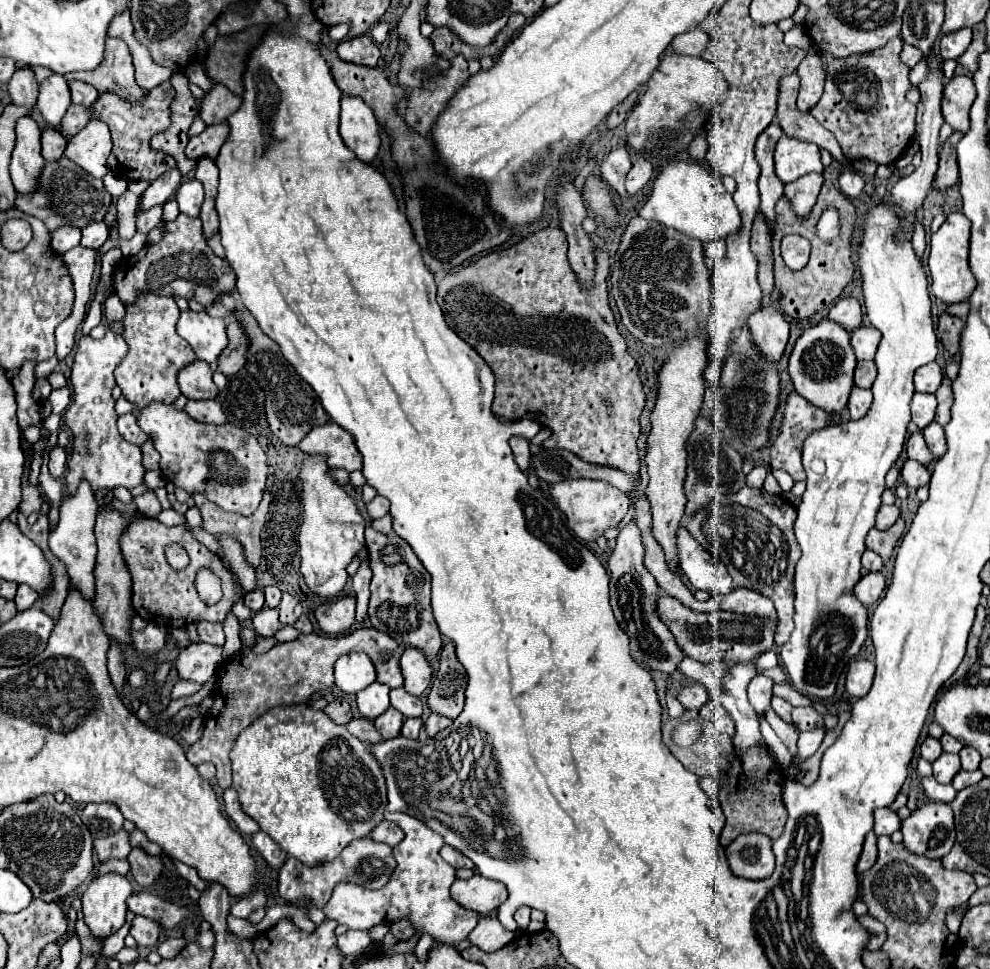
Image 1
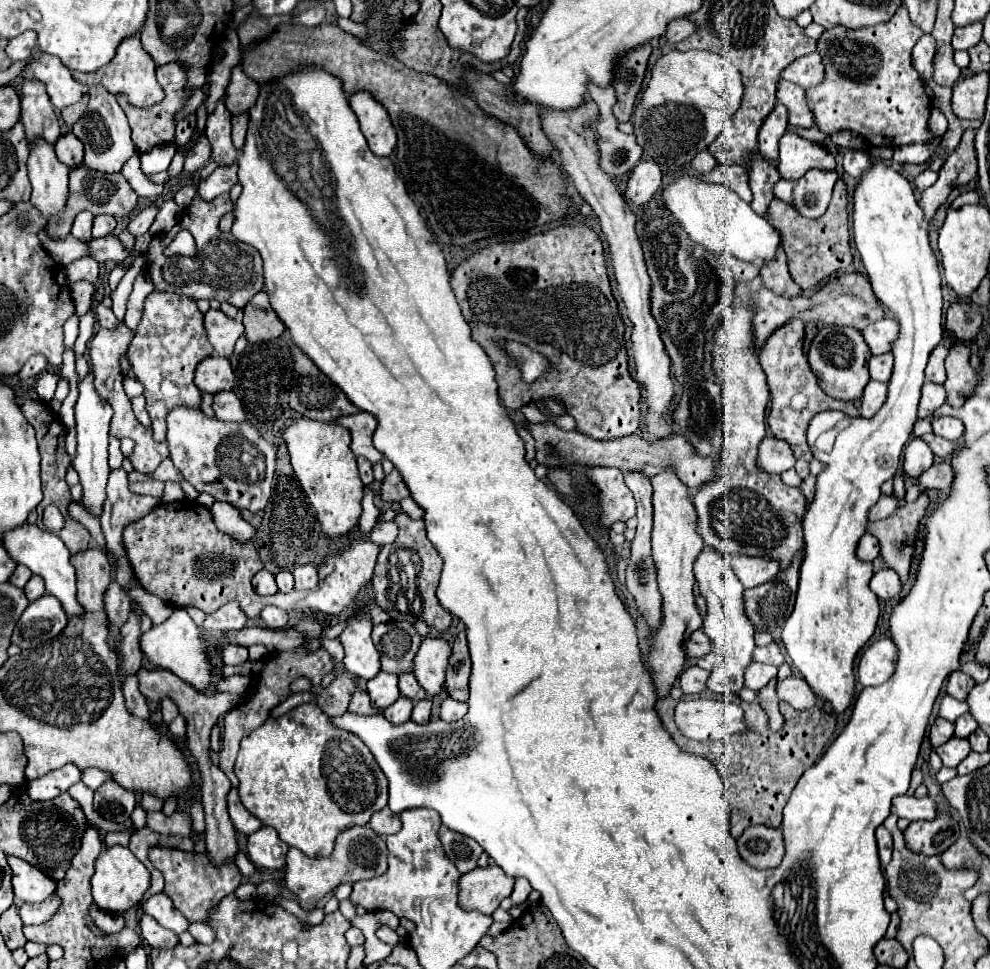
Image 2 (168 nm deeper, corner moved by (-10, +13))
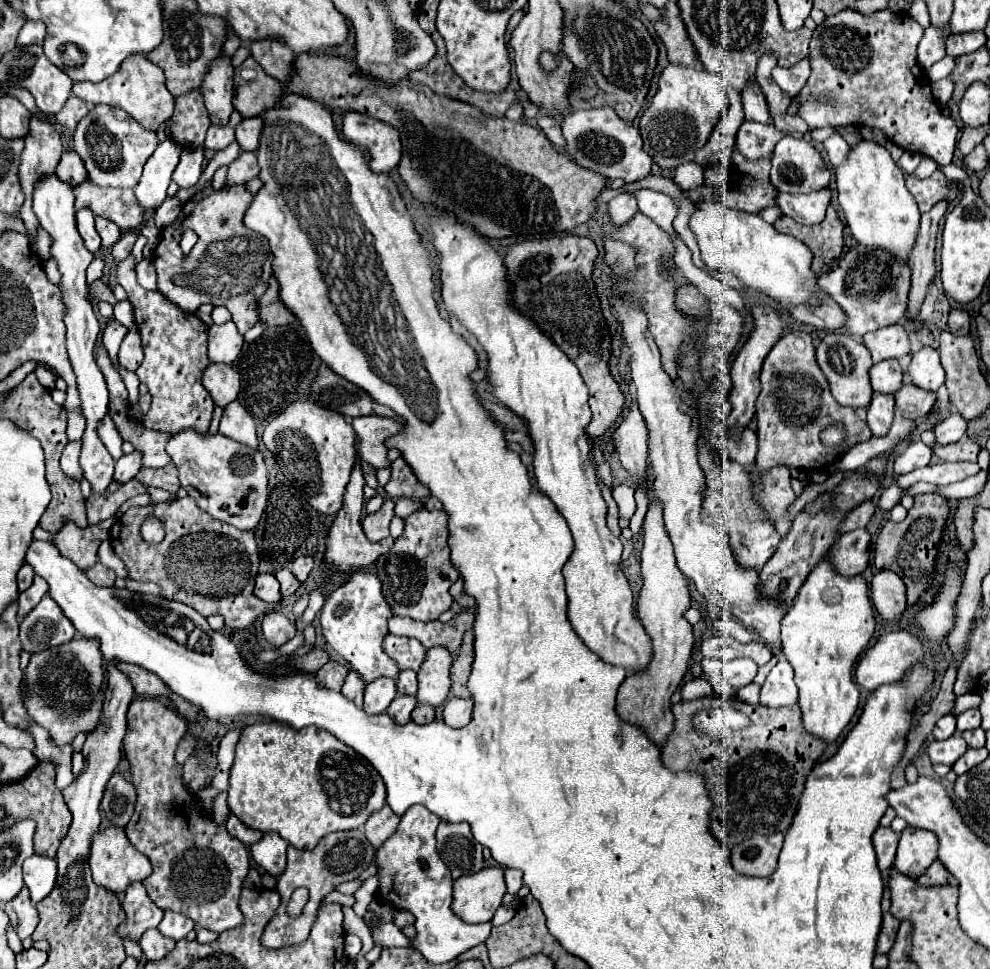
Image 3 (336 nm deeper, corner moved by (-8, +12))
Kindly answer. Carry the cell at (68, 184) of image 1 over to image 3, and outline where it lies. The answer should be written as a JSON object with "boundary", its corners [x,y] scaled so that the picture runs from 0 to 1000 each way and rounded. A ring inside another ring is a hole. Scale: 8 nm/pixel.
{"boundary":[[[90,185],[76,191],[76,216],[92,216],[96,222],[114,228],[122,238],[140,236],[144,230],[144,216],[134,195],[100,193]]]}

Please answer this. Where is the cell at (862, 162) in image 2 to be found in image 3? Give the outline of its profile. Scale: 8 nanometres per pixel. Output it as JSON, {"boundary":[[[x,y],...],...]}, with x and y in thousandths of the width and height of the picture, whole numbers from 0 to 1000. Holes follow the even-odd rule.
{"boundary":[[[845,137],[845,139],[841,139],[841,141],[837,141],[837,143],[833,146],[833,154],[835,154],[837,166],[839,166],[839,170],[841,170],[841,172],[849,170],[849,168],[854,166],[856,158],[860,156],[860,152],[854,148],[854,143],[852,143],[847,137]]]}

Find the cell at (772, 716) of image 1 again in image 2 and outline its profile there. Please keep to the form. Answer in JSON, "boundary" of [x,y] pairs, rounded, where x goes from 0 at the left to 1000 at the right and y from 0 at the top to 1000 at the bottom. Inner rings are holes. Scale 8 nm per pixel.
{"boundary":[[[785,700],[779,703],[769,712],[767,712],[767,723],[777,741],[777,749],[781,754],[789,751],[789,735],[787,735],[787,721],[784,715]]]}

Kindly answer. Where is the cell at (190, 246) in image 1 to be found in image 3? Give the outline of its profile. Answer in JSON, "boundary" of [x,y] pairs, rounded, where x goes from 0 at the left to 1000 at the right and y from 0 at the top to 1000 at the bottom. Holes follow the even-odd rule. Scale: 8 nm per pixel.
{"boundary":[[[237,191],[235,195],[215,197],[213,201],[189,207],[183,224],[163,238],[163,251],[155,261],[159,298],[173,313],[191,323],[197,323],[205,313],[225,315],[233,321],[235,333],[243,344],[262,331],[258,319],[262,307],[270,298],[276,269],[276,261],[268,245],[247,236],[243,228],[254,203],[256,201],[249,199],[247,191]],[[223,226],[229,226],[229,230],[223,230]],[[187,234],[193,234],[201,243],[201,249],[195,255],[195,263],[191,265],[187,265],[181,257],[181,245]],[[191,282],[201,282],[201,286],[187,286]]]}

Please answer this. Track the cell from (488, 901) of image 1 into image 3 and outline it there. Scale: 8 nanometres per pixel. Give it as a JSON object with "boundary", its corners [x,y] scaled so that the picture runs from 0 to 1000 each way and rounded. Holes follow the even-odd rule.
{"boundary":[[[490,895],[478,903],[468,903],[458,911],[458,942],[470,953],[490,953],[506,934],[510,905],[506,895]]]}

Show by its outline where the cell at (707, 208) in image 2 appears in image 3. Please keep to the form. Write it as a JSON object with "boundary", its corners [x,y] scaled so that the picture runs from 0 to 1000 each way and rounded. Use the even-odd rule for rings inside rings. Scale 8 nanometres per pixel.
{"boundary":[[[702,209],[702,218],[696,224],[696,236],[702,240],[704,253],[708,257],[708,265],[712,273],[720,280],[736,280],[740,282],[748,292],[753,292],[761,300],[769,300],[775,307],[781,307],[789,315],[805,315],[805,313],[825,313],[821,307],[821,298],[825,298],[823,282],[819,282],[819,267],[821,261],[803,245],[791,243],[781,236],[775,228],[771,228],[763,220],[753,220],[748,216],[732,214],[730,209]]]}

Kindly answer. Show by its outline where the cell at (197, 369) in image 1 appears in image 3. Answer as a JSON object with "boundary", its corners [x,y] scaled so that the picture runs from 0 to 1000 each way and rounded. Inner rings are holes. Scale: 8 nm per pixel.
{"boundary":[[[213,375],[205,385],[205,399],[215,410],[217,418],[227,420],[241,408],[241,385],[227,375]]]}

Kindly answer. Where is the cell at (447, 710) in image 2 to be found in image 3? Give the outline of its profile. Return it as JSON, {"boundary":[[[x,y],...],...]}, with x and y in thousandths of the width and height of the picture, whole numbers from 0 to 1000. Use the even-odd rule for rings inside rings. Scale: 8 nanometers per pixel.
{"boundary":[[[456,719],[449,725],[449,734],[447,734],[447,744],[454,750],[470,750],[476,744],[476,732],[478,732],[478,723],[476,721],[462,721]]]}

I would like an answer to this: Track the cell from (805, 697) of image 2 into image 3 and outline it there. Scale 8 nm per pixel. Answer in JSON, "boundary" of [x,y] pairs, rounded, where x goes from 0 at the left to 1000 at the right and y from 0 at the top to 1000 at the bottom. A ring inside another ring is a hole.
{"boundary":[[[787,676],[787,684],[779,690],[775,703],[769,709],[769,728],[773,730],[793,730],[805,728],[807,711],[801,701],[801,690],[791,676]]]}

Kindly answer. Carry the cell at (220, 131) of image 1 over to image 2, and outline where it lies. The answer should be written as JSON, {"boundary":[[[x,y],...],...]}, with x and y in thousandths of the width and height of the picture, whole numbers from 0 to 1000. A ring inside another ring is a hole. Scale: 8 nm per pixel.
{"boundary":[[[249,116],[235,120],[235,149],[241,157],[245,153],[245,144],[247,144],[247,138],[249,138],[249,128],[252,128]]]}

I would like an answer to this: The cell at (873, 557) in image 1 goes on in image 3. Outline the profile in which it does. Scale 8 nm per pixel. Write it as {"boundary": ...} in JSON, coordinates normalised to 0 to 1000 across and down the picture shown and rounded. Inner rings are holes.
{"boundary":[[[874,546],[852,550],[837,569],[843,587],[856,595],[872,591],[878,583],[878,560],[880,552]]]}

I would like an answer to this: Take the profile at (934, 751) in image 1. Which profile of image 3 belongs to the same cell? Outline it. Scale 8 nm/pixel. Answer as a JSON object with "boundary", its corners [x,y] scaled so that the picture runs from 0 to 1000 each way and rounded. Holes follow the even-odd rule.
{"boundary":[[[955,738],[946,744],[946,748],[942,750],[942,759],[944,763],[959,763],[965,756],[965,740],[963,738]]]}

